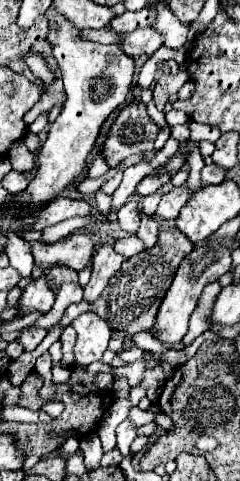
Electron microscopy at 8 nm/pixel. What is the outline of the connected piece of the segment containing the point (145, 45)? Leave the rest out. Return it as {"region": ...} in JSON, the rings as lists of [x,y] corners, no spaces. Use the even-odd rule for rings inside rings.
{"region":[[[139,28],[131,34],[119,34],[119,46],[127,56],[151,56],[163,44],[163,36],[151,28]]]}

